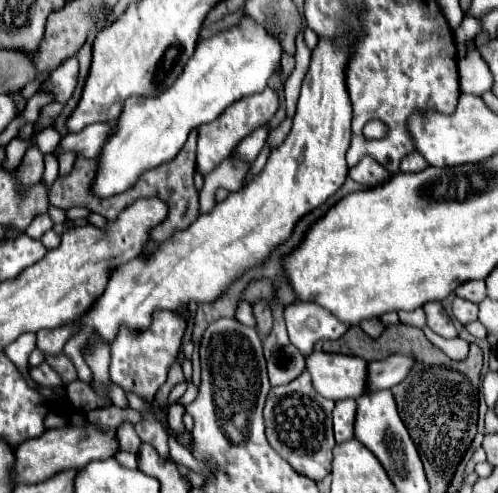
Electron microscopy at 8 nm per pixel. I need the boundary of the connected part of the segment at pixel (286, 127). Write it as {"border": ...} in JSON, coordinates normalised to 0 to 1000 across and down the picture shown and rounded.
{"border":[[[574,241],[574,245],[566,245],[558,258],[550,258],[550,262],[542,266],[542,274],[538,274],[538,282],[534,282],[534,290],[538,290],[542,302],[558,298],[558,294],[574,282],[574,274],[582,270],[582,254],[586,254],[586,245]]]}

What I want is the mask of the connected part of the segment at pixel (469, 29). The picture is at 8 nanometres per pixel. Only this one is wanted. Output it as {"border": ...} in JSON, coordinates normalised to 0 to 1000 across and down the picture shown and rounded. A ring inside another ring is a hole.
{"border":[[[936,34],[912,71],[916,83],[940,83],[940,75],[956,75],[960,63],[964,63],[964,47],[956,47],[956,34]]]}

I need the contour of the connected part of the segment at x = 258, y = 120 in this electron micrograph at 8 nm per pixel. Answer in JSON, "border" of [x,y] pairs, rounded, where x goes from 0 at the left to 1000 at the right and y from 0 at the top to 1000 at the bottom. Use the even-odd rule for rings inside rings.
{"border":[[[534,176],[526,189],[490,197],[482,205],[474,205],[466,217],[458,217],[438,241],[430,241],[426,249],[410,249],[402,254],[402,270],[398,270],[398,347],[414,359],[418,351],[426,351],[466,306],[466,298],[490,282],[494,274],[502,274],[514,258],[538,249],[546,241],[546,233],[558,225],[562,213],[562,197],[546,176]]]}

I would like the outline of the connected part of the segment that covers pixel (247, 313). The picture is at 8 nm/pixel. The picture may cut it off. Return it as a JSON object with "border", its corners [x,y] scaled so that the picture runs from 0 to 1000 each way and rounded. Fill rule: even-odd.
{"border":[[[478,611],[478,623],[474,623],[470,643],[474,643],[482,655],[498,659],[498,663],[510,663],[510,655],[514,655],[510,643],[506,643],[506,619],[494,615],[494,611]]]}

